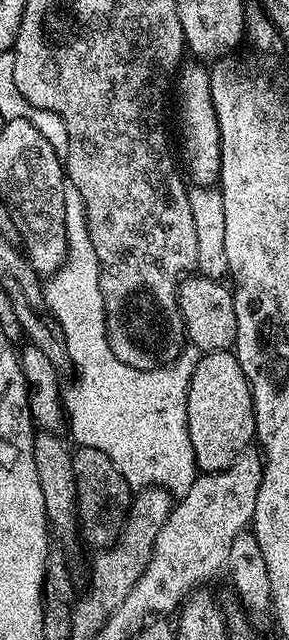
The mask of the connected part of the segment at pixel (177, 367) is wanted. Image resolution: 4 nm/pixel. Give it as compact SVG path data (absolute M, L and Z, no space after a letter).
M77 197L67 198L64 205L66 214L66 236L68 249L64 265L49 276L44 283L44 302L46 310L58 322L62 331L62 340L66 342L66 359L74 362L74 371L78 380L64 391L64 406L69 438L75 444L100 449L115 465L127 484L134 489L160 487L175 497L188 493L197 479L194 466L194 450L188 437L188 413L186 398L192 373L196 369L200 355L190 349L183 357L175 358L152 371L141 371L132 365L124 365L112 351L112 345L106 336L106 314L104 313L104 293L100 293L100 265L92 237L88 237L86 207Z

